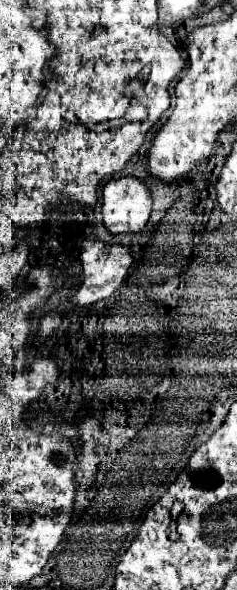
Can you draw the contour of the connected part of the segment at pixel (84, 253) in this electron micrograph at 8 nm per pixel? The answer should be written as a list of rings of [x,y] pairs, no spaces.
[[[84,241],[82,243],[82,251],[80,251],[80,261],[82,261],[82,267],[84,267],[84,273],[82,273],[82,283],[78,285],[76,293],[70,295],[70,305],[72,307],[88,307],[100,299],[106,299],[110,297],[120,285],[126,283],[126,277],[128,277],[128,271],[130,267],[134,265],[134,257],[130,253],[130,247],[124,247],[120,243],[114,243],[114,245],[108,245],[104,241]]]

